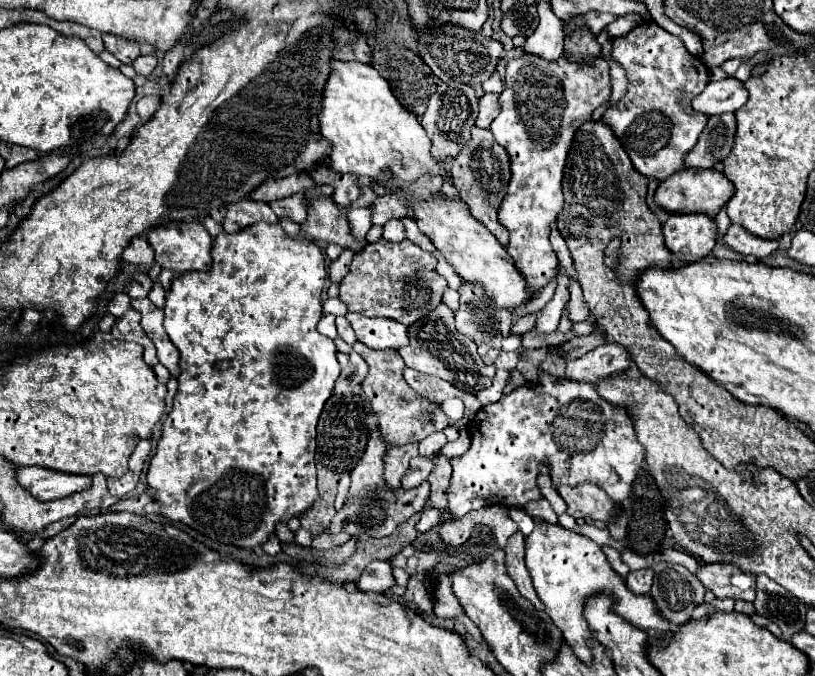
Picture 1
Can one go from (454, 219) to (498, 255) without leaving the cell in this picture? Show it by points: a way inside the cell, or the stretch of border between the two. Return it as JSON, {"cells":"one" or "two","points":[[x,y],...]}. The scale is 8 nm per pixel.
{"cells":"one","points":[[474,237]]}

